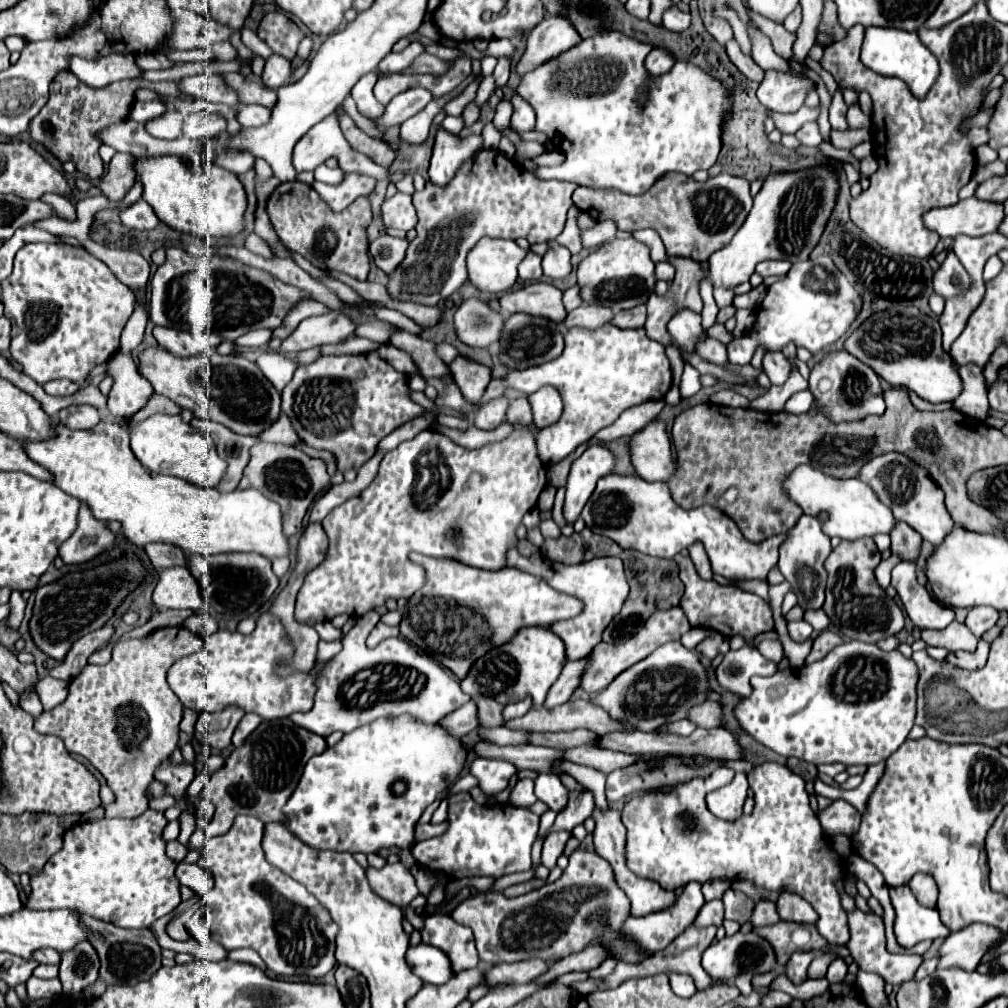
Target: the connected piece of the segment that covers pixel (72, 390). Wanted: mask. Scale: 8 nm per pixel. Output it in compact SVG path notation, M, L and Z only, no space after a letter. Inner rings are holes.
M52 380L52 382L44 384L44 390L52 396L70 396L70 394L76 394L78 388L80 386L72 380Z

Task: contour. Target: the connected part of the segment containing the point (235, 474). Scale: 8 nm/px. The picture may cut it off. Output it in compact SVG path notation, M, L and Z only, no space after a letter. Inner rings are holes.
M192 418L190 424L194 428L198 428L202 434L206 434L210 440L214 440L218 454L228 462L226 480L222 480L218 490L222 490L222 492L236 490L236 486L242 478L242 472L250 460L250 448L254 444L258 444L260 438L258 436L240 436L222 424L214 424L214 422L200 420L200 418Z

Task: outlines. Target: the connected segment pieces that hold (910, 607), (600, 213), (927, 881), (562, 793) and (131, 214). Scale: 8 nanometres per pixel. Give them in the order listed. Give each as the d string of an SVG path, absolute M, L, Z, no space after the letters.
M900 562L892 570L892 586L896 588L908 618L922 630L934 628L942 630L954 620L954 610L950 606L934 600L924 586L916 582L914 564Z
M670 172L670 176L664 176L664 180L658 180L650 192L640 196L578 186L572 200L594 220L612 220L620 230L634 232L638 228L654 228L670 256L686 256L698 262L708 260L712 252L724 248L744 224L752 208L750 184L730 174L718 174L706 182L696 182L690 176Z
M918 872L912 880L910 880L910 888L912 892L918 896L918 902L926 908L936 908L938 902L938 886L936 880L930 874Z
M538 774L536 778L536 796L538 800L546 802L550 806L550 810L558 812L566 806L566 788L564 784L560 782L558 776L554 774Z
M138 200L136 204L124 208L120 212L120 220L130 230L152 230L160 222L154 210L144 200Z

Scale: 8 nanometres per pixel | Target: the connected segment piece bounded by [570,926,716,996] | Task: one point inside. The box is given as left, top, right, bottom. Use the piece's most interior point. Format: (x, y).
(683, 955)

